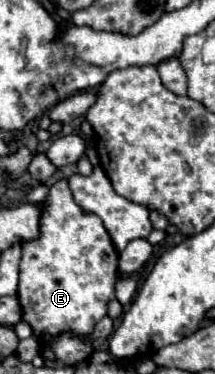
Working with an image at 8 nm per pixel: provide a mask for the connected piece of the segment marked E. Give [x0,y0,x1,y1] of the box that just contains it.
[17,179,119,341]

